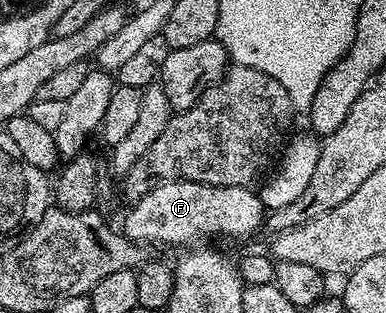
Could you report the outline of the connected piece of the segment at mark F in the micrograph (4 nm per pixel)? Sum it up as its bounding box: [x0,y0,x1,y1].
[124,183,264,245]

